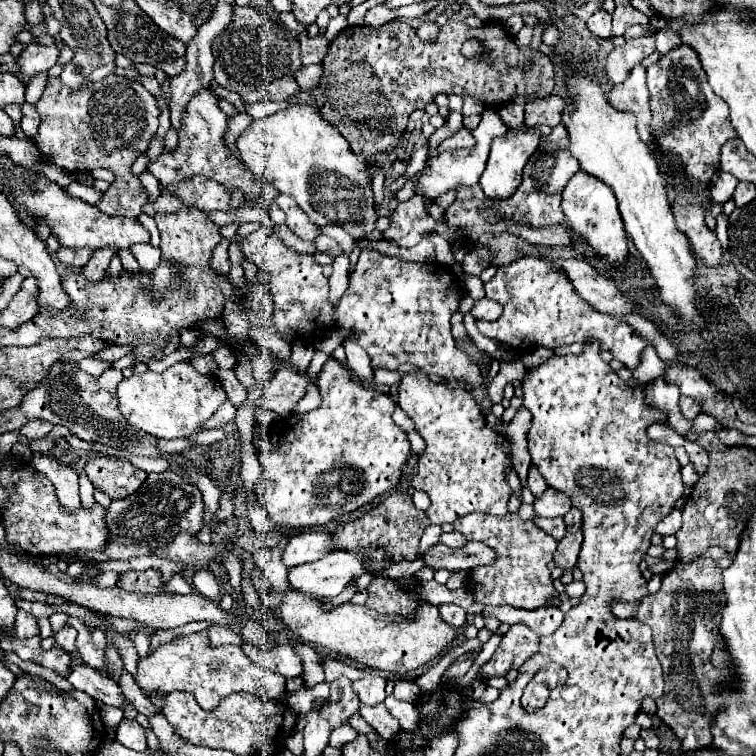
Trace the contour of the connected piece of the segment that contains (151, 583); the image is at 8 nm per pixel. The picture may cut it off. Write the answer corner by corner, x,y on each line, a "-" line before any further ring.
144,570
144,572
126,572
120,582
120,588
132,590
132,592
146,592
146,594
158,594
162,586
162,574
158,570

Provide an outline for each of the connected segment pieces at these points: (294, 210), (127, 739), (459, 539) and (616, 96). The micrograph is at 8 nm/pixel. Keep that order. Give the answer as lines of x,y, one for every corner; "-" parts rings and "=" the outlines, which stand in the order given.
278,194
276,204
284,210
286,214
286,222
290,224
290,230
300,236
302,240
316,240
320,234
320,226
316,226
302,210
300,206
286,194
=
135,719
121,720
116,731
116,740
132,750
145,752
148,748
145,731
=
450,532
450,534
442,534
440,542
448,548
462,548
466,544
466,538
460,532
=
636,64
628,78
622,84
612,86
608,92
608,100
614,108
634,112
636,122
638,122
638,134
646,146
652,144
652,134
650,134
650,108
648,108
648,88
646,88
646,70
642,64

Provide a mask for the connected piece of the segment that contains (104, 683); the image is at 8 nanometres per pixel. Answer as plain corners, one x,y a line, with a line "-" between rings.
76,664
76,668
72,668
72,676
68,676
68,682
76,690
86,692
88,696
104,702
106,706
114,706
114,708
124,710
124,706
128,704
122,690
118,688
118,684
112,678
104,676
102,672
94,670
86,664

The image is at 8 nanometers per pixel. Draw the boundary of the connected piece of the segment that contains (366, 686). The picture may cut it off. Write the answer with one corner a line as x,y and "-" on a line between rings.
368,672
364,678
352,682
356,696
364,704
380,704
386,698
386,680
378,672

